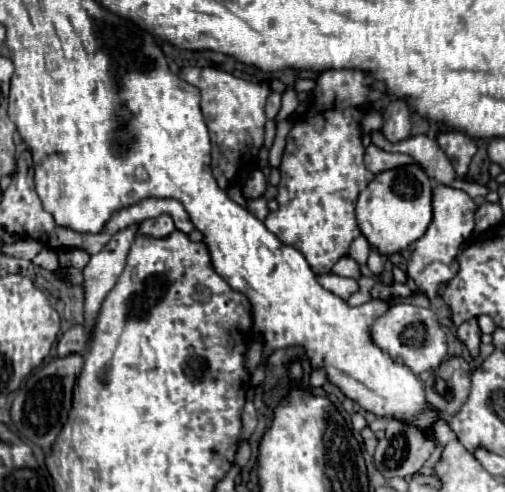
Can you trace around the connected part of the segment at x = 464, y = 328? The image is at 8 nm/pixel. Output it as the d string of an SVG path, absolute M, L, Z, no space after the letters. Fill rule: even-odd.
M469 319L465 323L461 323L457 327L457 335L467 343L471 359L479 357L479 337L481 337L481 329L477 325L477 319Z

